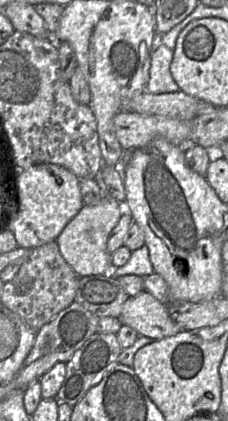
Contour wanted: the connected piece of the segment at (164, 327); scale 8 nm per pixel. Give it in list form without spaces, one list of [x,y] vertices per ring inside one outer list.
[[[145,290],[125,301],[118,319],[122,325],[134,329],[139,336],[153,340],[161,340],[180,331],[170,317],[167,305]]]

